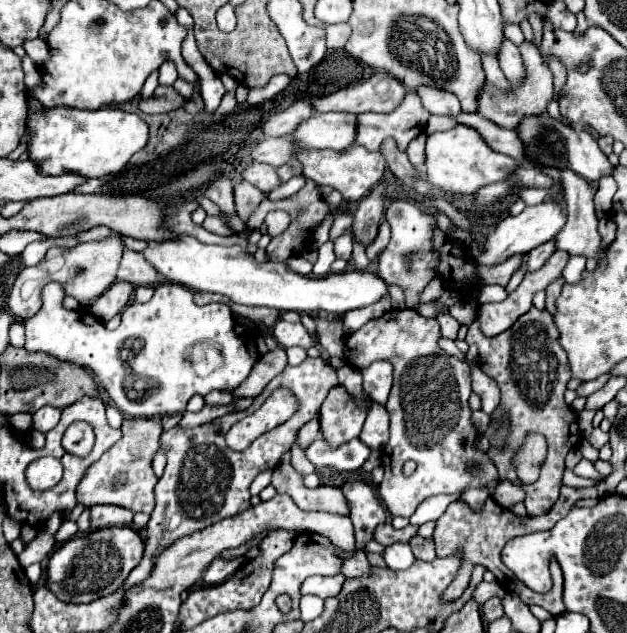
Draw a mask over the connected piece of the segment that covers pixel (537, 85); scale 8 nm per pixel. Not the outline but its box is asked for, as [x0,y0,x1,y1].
[477,42,553,130]

